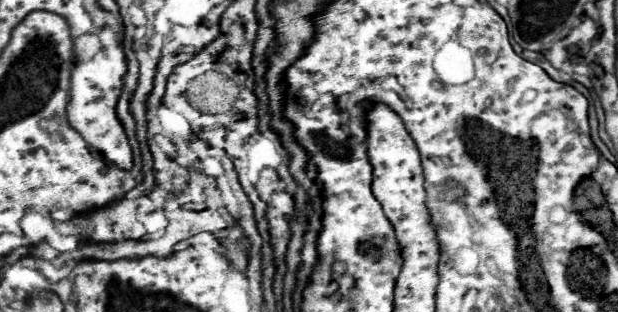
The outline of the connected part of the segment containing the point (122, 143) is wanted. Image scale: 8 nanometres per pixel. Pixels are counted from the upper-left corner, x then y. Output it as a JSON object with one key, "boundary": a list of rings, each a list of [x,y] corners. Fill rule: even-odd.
{"boundary":[[[103,61],[99,65],[89,65],[85,63],[83,67],[73,67],[71,71],[71,101],[67,105],[67,121],[69,125],[81,133],[89,147],[93,147],[99,155],[109,159],[111,163],[129,169],[133,165],[131,157],[131,147],[129,139],[123,133],[123,127],[119,125],[119,119],[115,117],[115,105],[121,93],[121,79],[125,73],[125,67],[115,67],[117,63],[113,61],[107,65]],[[105,63],[105,65],[103,65]],[[113,73],[113,77],[105,77]]]}

